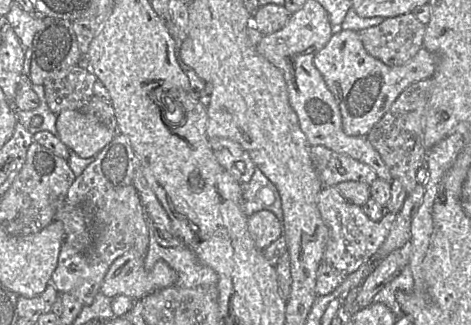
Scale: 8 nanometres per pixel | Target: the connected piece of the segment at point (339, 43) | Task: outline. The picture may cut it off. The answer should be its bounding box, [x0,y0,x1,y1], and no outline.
[314,30,436,136]

